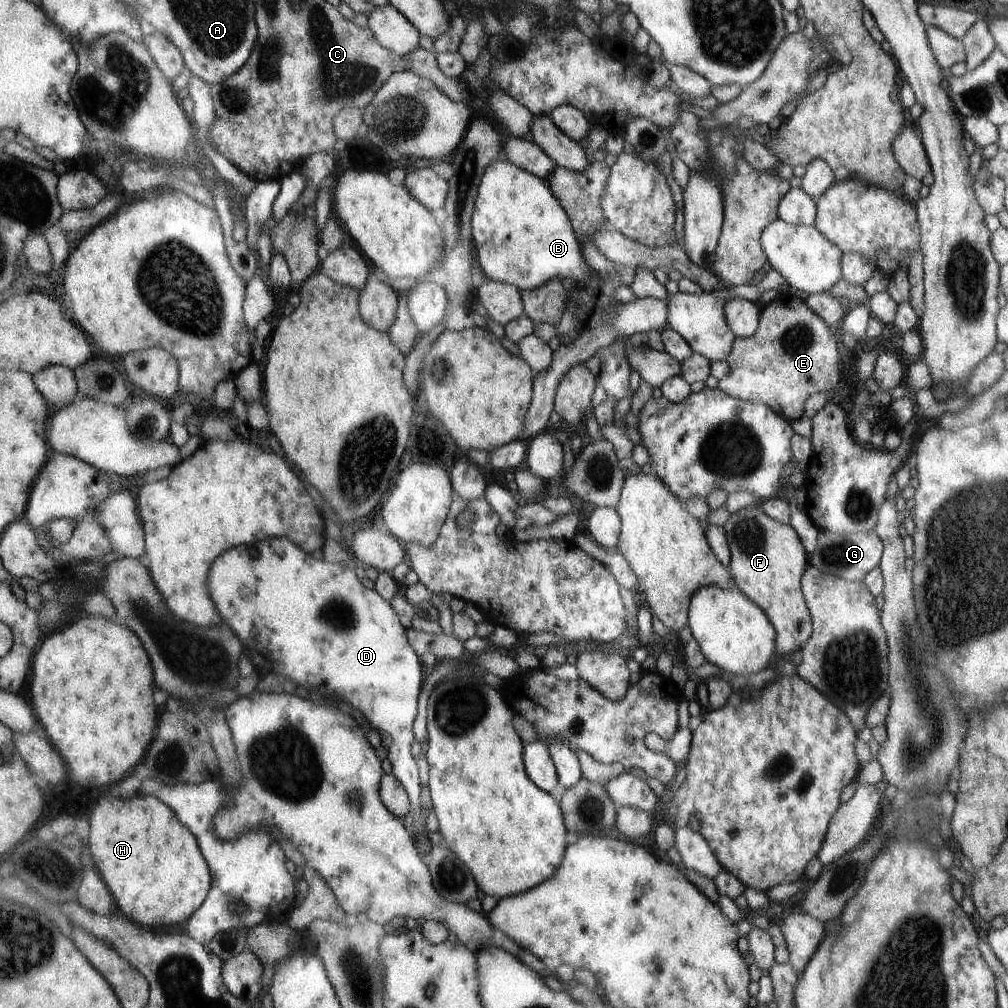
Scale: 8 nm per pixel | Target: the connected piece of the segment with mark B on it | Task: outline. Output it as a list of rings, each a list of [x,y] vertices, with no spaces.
[[[506,159],[492,164],[485,174],[473,214],[473,235],[479,250],[478,263],[482,277],[510,283],[520,290],[538,288],[552,279],[571,278],[575,282],[586,283],[600,276],[582,256],[582,242],[573,219],[554,194],[550,181]]]

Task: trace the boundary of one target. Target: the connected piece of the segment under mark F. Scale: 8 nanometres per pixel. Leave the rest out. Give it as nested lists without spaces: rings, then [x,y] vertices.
[[[759,503],[734,513],[723,526],[731,554],[732,583],[764,611],[774,627],[779,654],[801,649],[813,624],[801,591],[801,576],[809,564],[807,552],[792,525],[772,520]]]

